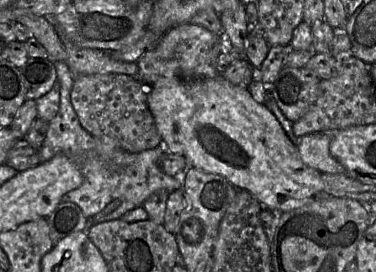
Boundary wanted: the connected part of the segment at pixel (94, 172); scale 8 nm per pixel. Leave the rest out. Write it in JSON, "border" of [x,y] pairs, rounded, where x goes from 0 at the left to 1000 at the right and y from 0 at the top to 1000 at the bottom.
{"border":[[[176,224],[144,228],[152,298],[160,313],[160,393],[152,423],[130,449],[120,515],[106,548],[106,599],[154,566],[176,570],[213,618],[218,676],[165,721],[162,743],[202,750],[231,805],[269,779],[295,739],[348,743],[359,761],[378,757],[386,735],[420,699],[455,710],[484,695],[484,673],[439,640],[423,614],[426,577],[441,559],[436,537],[346,563],[316,548],[314,522],[290,500],[247,504],[213,456],[189,379],[194,276]]]}

